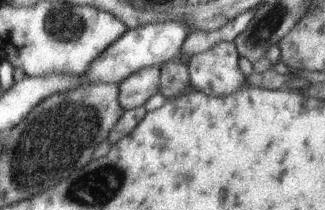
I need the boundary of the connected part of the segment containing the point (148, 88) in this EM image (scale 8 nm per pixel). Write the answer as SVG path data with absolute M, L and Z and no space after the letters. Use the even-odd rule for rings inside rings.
M154 66L144 68L119 85L119 104L126 110L144 107L150 97L156 95L160 88L161 68Z

